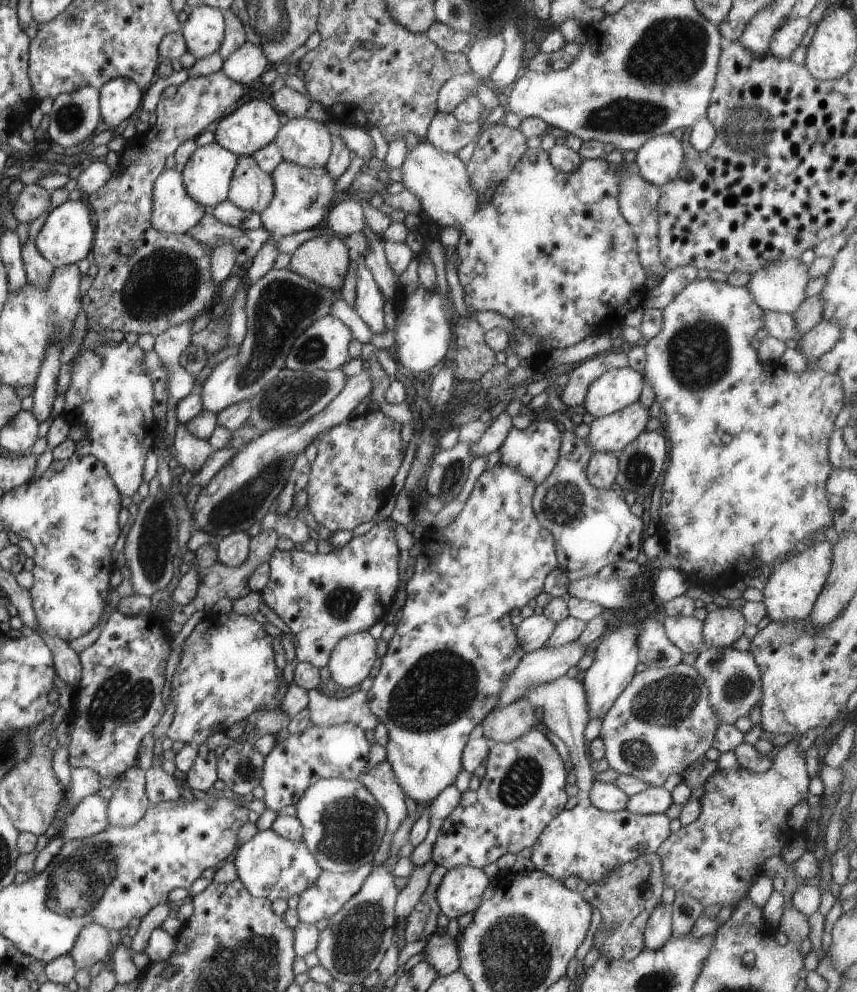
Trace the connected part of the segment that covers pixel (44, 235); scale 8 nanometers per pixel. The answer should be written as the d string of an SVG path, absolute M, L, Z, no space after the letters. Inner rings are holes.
M69 199L48 213L44 225L36 236L35 245L38 252L54 267L84 260L92 250L92 242L94 242L94 219L94 213L85 199L78 201Z

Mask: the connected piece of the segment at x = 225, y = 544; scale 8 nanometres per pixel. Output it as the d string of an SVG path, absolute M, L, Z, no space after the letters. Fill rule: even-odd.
M238 531L228 536L221 537L217 541L217 562L232 570L242 566L246 562L250 552L252 536L247 531Z

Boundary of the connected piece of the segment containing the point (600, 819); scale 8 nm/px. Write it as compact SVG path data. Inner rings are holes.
M581 795L576 807L562 810L542 830L531 846L531 860L536 869L556 880L564 881L574 876L588 884L600 884L614 868L620 868L642 853L656 853L672 832L670 821L666 814L634 814L627 809L604 812L596 808L586 795Z

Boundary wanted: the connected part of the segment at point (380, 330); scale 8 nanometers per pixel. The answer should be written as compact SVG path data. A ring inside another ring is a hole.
M351 251L349 260L356 266L354 272L358 274L354 309L374 334L384 335L388 329L384 324L385 298L380 287L366 266L364 254Z

